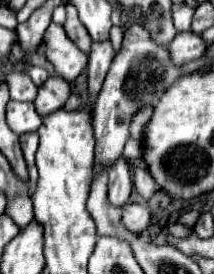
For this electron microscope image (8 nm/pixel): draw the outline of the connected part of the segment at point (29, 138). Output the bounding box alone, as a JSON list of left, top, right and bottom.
[20,133,38,167]

